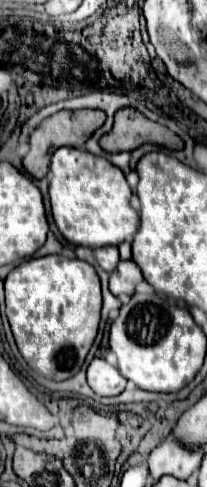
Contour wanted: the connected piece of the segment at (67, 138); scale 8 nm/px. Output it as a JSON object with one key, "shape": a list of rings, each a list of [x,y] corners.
{"shape":[[[62,110],[52,114],[50,118],[46,118],[32,134],[30,134],[30,152],[24,156],[24,168],[30,176],[34,176],[36,180],[42,180],[48,174],[50,168],[50,158],[52,152],[58,150],[60,146],[72,146],[72,148],[84,148],[86,140],[94,134],[94,130],[98,130],[106,120],[106,114],[102,110]]]}

